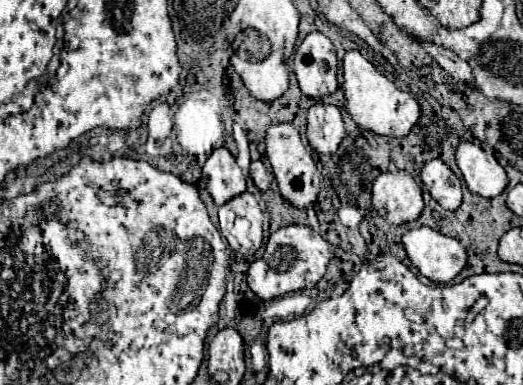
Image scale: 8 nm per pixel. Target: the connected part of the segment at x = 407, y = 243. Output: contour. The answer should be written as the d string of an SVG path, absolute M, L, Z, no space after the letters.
M430 226L408 230L402 242L412 266L432 282L452 282L466 264L466 248L456 238L444 236Z

